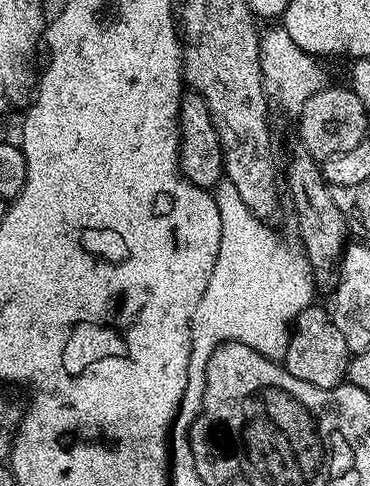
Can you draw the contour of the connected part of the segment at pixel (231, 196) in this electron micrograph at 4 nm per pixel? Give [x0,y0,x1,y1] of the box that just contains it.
[174,182,314,429]

